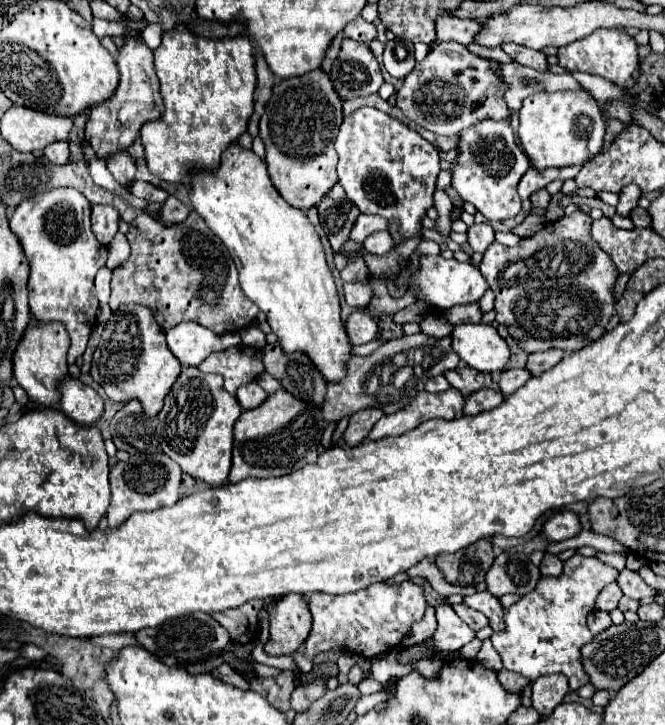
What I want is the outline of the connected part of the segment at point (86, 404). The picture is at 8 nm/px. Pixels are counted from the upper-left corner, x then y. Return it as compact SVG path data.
M66 379L62 383L62 411L82 427L94 425L104 413L102 397L88 385L80 383L78 379Z

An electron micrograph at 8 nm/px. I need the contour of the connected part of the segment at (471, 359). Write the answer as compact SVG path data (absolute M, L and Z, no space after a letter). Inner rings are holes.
M462 323L452 329L452 349L458 353L458 357L482 371L482 373L494 373L504 371L510 349L506 341L498 335L498 331L492 325L484 323Z

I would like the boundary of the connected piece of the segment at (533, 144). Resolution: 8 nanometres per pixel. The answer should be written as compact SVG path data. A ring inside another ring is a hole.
M572 91L542 93L526 97L520 109L518 139L536 171L586 163L590 155L596 155L602 149L604 133L606 123L602 123L598 107L590 103L590 95L574 95Z

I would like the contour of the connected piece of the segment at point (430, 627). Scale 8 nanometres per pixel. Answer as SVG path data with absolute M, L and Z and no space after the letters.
M428 607L426 609L426 617L410 631L410 635L406 637L406 641L402 641L402 645L414 645L414 643L420 643L424 639L430 639L432 633L434 633L434 625L436 625L436 619L434 619L434 607Z

